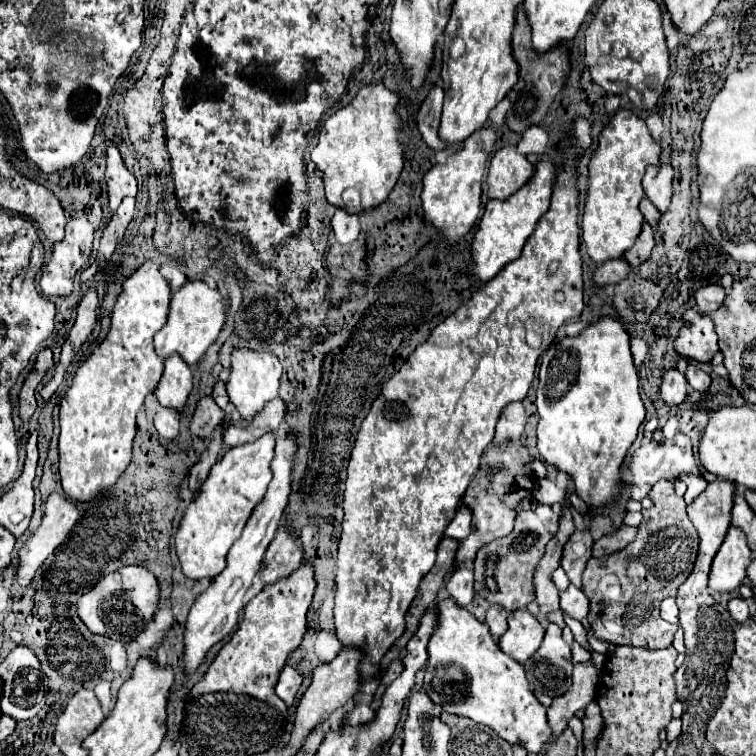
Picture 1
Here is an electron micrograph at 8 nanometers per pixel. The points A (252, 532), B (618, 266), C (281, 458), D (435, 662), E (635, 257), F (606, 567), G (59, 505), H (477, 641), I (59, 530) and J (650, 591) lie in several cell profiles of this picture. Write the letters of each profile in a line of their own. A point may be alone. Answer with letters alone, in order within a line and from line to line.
A C
B
D H
E
F J
G I

